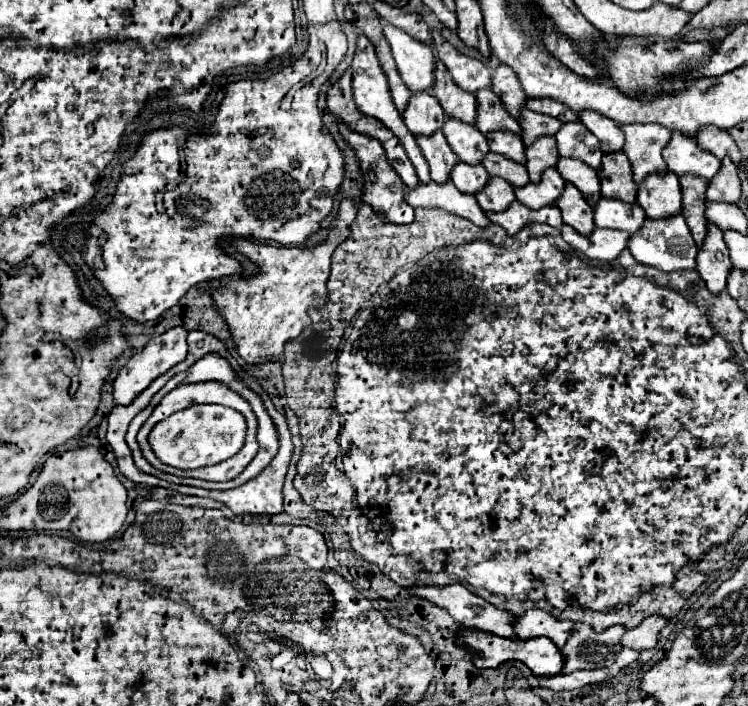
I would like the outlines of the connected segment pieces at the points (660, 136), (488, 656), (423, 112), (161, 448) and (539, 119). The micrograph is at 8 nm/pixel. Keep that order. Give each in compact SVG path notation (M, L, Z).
M632 123L618 125L626 137L624 153L632 165L634 181L640 185L650 173L666 173L666 163L662 159L662 149L670 141L670 131L656 123Z
M464 629L456 635L456 645L468 649L472 653L472 663L478 669L494 669L504 661L522 661L524 665L528 665L532 669L532 673L536 677L540 675L558 675L562 671L564 665L564 657L560 653L560 649L556 645L552 645L552 641L548 641L548 637L534 637L534 639L506 639L506 637L496 637L492 633L480 633L478 629Z
M416 93L410 97L408 107L402 113L402 119L410 133L414 135L432 135L444 125L444 109L430 93Z
M194 405L190 413L176 413L174 419L158 423L158 431L150 433L150 447L156 457L178 469L196 469L216 465L236 455L246 437L246 421L240 413L222 405Z
M524 109L524 113L520 113L518 123L522 127L520 137L522 137L526 147L530 147L532 141L536 141L542 135L554 135L560 129L560 125L562 125L558 119L552 119L550 115L534 113L530 109Z

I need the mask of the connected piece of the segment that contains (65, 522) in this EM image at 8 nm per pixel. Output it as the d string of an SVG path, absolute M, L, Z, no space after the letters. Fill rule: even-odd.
M96 447L70 449L64 453L54 453L46 459L36 483L22 493L18 499L4 507L4 529L16 531L70 531L78 539L88 543L102 543L112 539L118 529L124 525L128 507L126 507L126 489L114 475L112 465L102 457Z

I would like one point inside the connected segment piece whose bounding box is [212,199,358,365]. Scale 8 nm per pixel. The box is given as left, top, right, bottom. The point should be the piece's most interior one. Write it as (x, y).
(263, 314)

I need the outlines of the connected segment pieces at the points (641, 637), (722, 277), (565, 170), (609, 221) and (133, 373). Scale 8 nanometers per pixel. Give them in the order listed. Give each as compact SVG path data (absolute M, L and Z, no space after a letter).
M656 615L646 617L646 619L642 621L642 625L638 625L638 627L632 629L632 631L626 631L626 635L622 635L620 645L630 647L630 649L634 649L634 651L652 649L652 647L656 645L656 641L658 641L660 629L662 629L666 623L668 623L668 619L664 619L664 617L656 617Z
M708 221L708 233L706 233L706 239L696 257L696 271L706 281L708 289L712 293L726 289L726 279L732 269L732 263L728 257L728 247L726 247L722 235L724 233L720 231L720 227L712 225Z
M560 157L556 163L556 169L566 181L570 181L578 187L578 191L586 197L590 207L594 207L596 201L602 197L600 179L592 167L584 165L582 161L576 161L576 159L562 159Z
M602 197L592 211L594 211L594 225L596 227L620 229L630 235L636 233L646 219L646 213L644 213L644 209L640 209L638 203L624 205L620 201L612 201L608 197Z
M174 327L174 329L166 331L164 335L158 335L158 337L150 339L140 353L134 353L134 355L128 359L128 363L120 369L118 377L114 379L114 403L116 403L116 405L128 405L128 403L134 401L134 397L136 397L146 385L150 385L158 375L166 373L166 371L168 371L170 367L174 367L176 363L184 361L184 359L186 359L186 351L188 351L186 335L188 335L186 329Z

